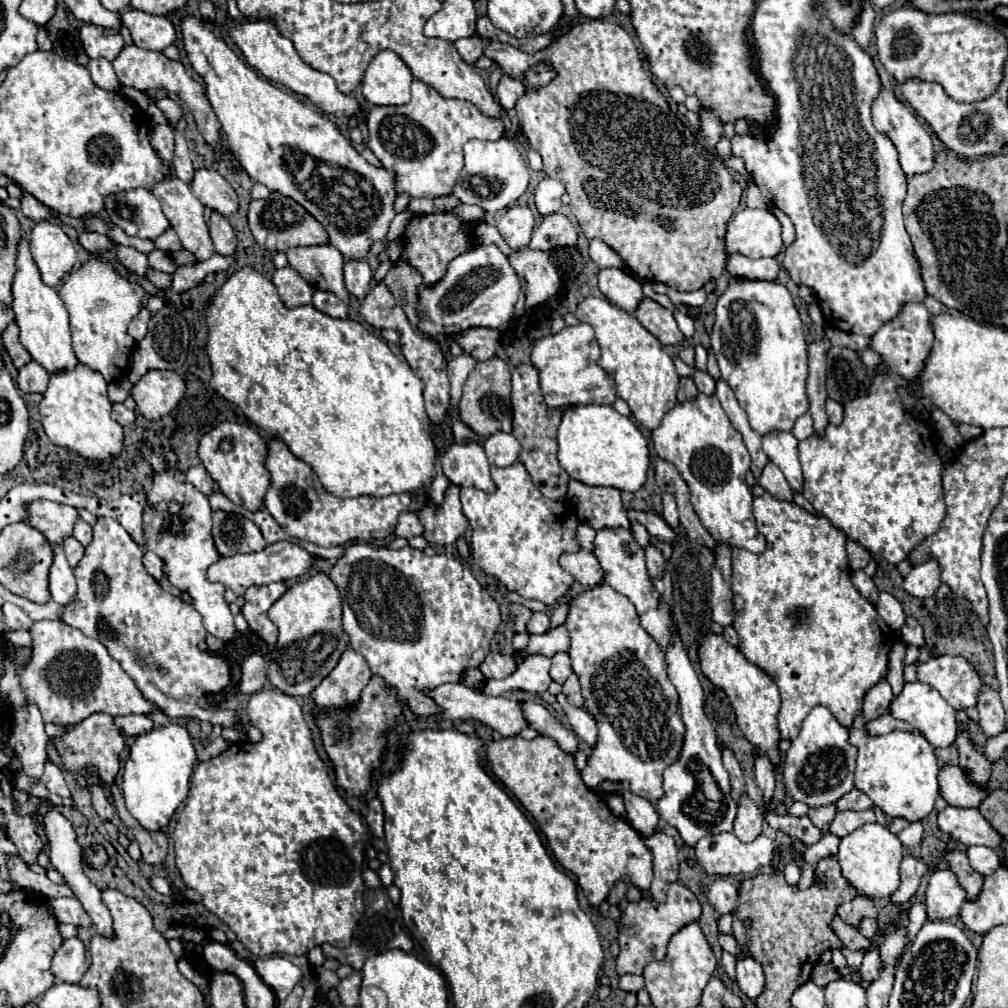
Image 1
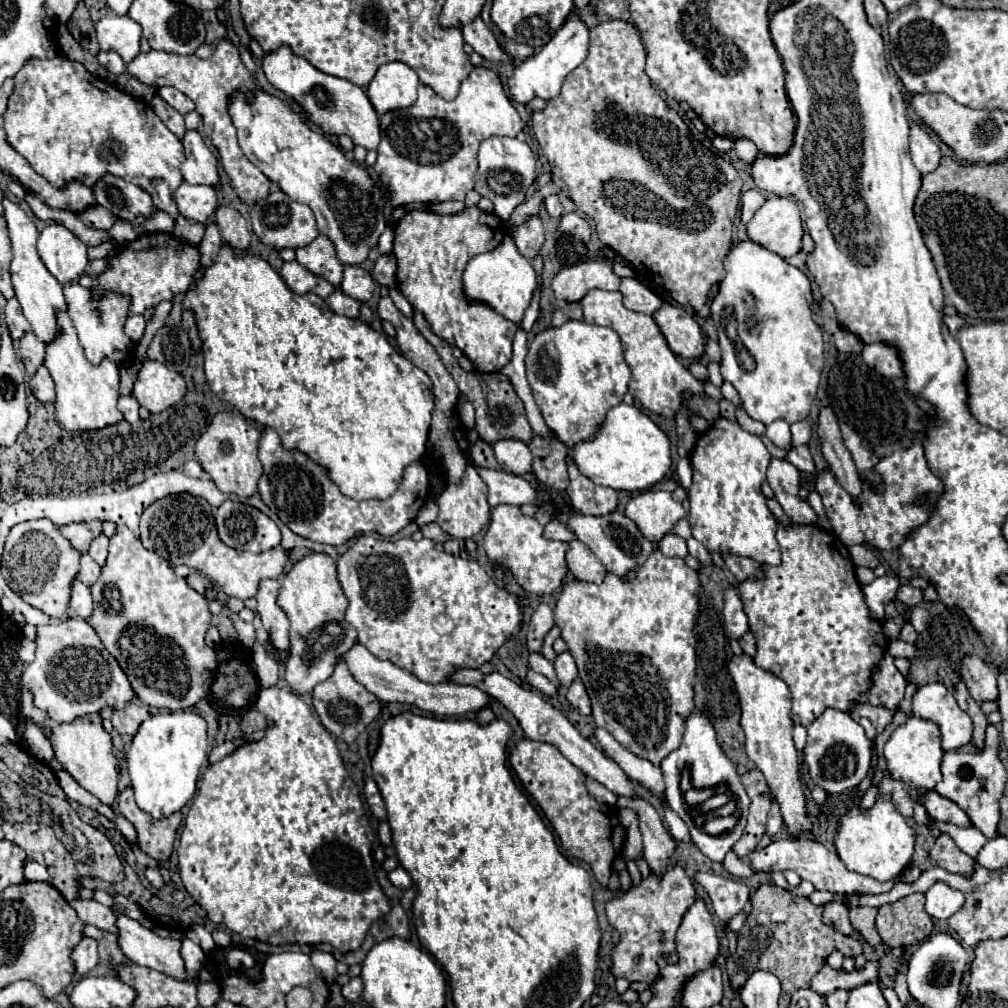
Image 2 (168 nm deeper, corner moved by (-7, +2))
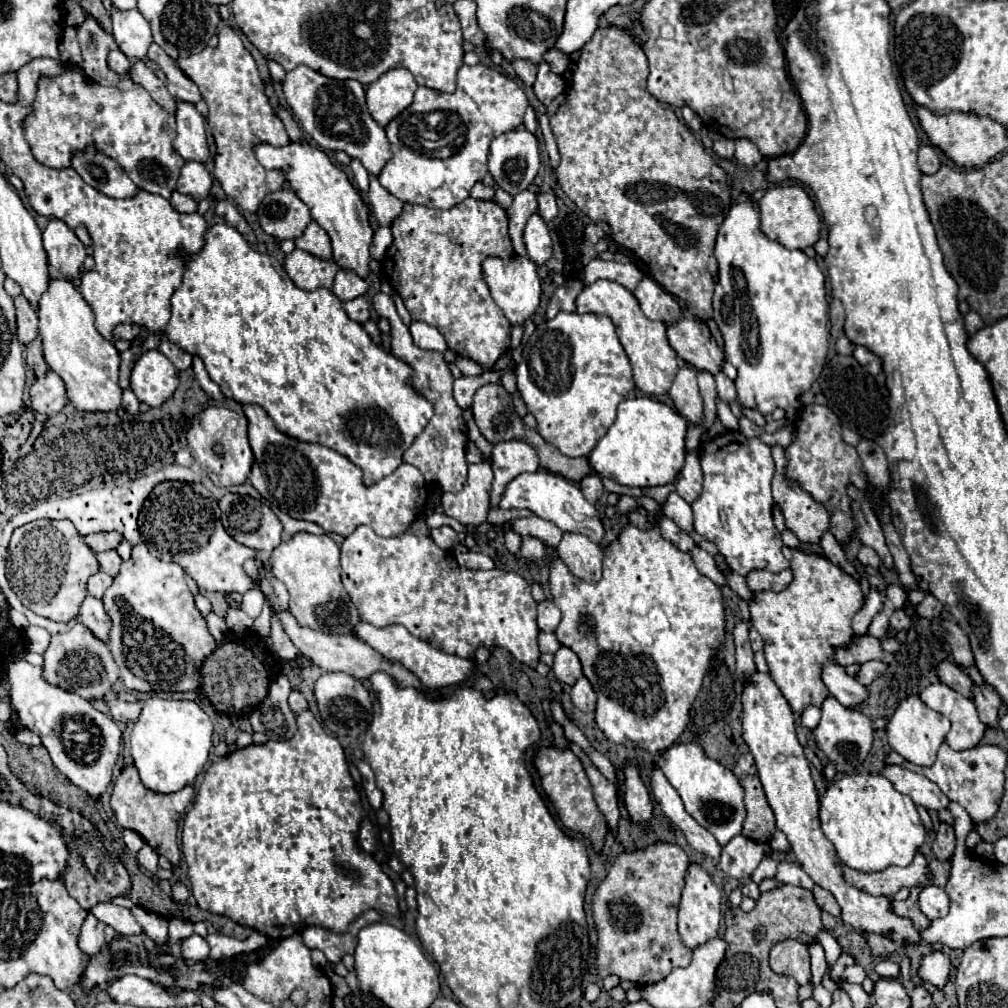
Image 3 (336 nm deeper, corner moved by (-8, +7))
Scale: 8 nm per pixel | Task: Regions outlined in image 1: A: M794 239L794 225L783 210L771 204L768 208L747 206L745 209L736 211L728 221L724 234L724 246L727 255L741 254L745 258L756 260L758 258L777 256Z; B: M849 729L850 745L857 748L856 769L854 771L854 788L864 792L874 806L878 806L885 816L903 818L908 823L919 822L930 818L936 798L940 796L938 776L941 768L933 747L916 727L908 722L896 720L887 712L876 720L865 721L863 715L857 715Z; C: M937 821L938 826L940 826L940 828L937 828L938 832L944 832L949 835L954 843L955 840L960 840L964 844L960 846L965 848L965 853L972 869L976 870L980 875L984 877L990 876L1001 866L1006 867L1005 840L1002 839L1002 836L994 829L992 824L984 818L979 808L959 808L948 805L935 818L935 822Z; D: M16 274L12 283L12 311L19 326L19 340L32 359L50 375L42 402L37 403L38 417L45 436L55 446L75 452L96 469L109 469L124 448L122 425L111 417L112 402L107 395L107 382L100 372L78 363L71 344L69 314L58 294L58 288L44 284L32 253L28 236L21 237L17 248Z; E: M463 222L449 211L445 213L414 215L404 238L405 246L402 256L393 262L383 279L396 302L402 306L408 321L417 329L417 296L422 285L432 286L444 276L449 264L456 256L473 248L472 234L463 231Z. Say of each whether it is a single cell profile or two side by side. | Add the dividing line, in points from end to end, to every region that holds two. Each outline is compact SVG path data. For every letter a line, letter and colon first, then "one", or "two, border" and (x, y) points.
A: two, border (768, 207), (769, 211), (779, 221), (780, 234), (784, 246)
B: two, border (866, 721), (864, 728), (870, 734), (882, 734), (895, 729), (918, 733)
C: two, border (965, 848), (974, 844), (986, 845), (997, 855), (1001, 865)
D: two, border (78, 365), (71, 370), (58, 371), (50, 375)
E: two, border (400, 259), (407, 261), (420, 273), (423, 284)

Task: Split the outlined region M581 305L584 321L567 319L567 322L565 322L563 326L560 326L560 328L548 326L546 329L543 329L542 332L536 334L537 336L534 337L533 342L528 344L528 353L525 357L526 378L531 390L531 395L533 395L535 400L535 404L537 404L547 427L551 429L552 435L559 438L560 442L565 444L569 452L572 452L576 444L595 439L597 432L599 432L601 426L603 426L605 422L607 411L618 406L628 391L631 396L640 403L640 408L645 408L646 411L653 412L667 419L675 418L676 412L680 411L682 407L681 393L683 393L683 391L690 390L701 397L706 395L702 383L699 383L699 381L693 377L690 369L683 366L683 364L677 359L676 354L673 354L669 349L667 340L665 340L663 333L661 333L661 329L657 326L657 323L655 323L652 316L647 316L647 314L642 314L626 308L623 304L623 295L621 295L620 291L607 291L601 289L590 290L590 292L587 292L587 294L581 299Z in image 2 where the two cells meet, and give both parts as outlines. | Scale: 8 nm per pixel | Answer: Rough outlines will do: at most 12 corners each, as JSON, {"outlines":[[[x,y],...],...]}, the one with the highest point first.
{"outlines":[[[620,291],[581,299],[584,321],[621,339],[640,408],[675,418],[681,393],[706,395],[652,316]],[[567,319],[528,344],[527,382],[568,451],[632,377],[608,326]]]}

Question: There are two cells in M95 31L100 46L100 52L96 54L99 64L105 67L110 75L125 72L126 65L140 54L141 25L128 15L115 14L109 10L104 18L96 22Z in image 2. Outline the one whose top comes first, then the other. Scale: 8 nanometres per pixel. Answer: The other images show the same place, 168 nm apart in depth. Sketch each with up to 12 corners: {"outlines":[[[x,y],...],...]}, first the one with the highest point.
{"outlines":[[[108,11],[95,25],[100,50],[127,65],[140,54],[142,29]],[[100,50],[96,57],[110,75],[126,71],[116,52]]]}

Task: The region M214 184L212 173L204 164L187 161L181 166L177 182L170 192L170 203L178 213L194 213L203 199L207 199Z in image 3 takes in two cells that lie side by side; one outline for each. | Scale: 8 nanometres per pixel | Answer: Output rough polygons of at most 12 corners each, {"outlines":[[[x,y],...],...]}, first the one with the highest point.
{"outlines":[[[187,161],[173,189],[199,204],[214,184],[204,164]],[[178,190],[170,192],[169,200],[178,213],[196,212],[196,201]]]}

